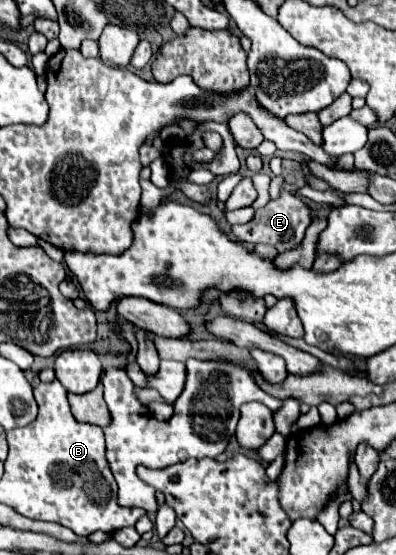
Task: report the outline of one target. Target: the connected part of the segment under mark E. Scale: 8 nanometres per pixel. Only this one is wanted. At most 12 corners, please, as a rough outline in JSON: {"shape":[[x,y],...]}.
{"shape":[[281,191],[231,233],[279,253],[299,247],[311,215],[303,199]]}

